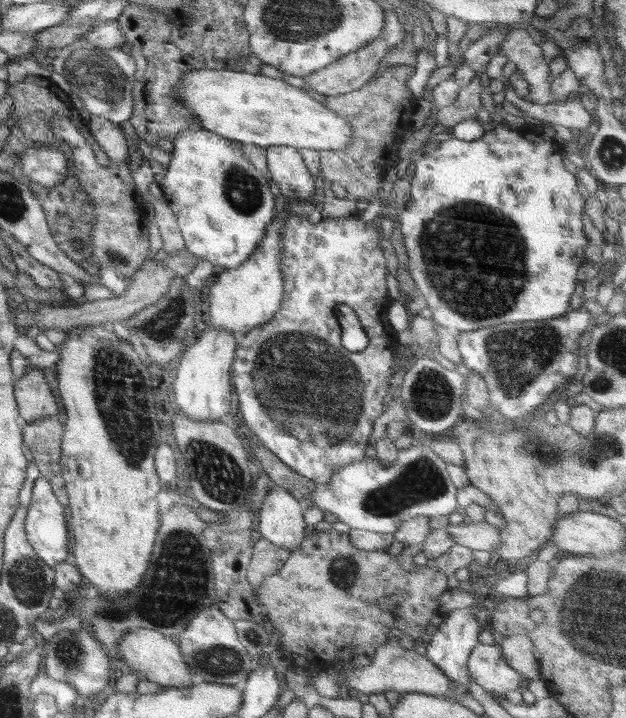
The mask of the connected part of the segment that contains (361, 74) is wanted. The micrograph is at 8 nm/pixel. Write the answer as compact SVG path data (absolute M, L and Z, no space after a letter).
M384 10L384 17L386 17L386 20L384 20L384 28L382 28L380 36L376 36L374 40L370 40L370 42L364 44L362 48L358 48L356 52L340 56L338 60L332 62L332 64L328 64L328 66L324 66L324 68L321 68L319 71L316 70L310 72L310 74L302 75L304 81L308 83L306 90L320 98L350 93L369 84L378 69L380 60L382 60L392 48L396 48L398 44L404 42L404 24L400 23L396 12Z

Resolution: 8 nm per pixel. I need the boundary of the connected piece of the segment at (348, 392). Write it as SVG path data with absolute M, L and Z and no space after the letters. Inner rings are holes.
M293 215L282 227L282 251L280 251L280 271L283 279L283 298L278 313L271 322L250 330L246 335L239 337L237 348L234 352L234 361L231 368L231 382L234 391L238 394L240 404L239 411L244 416L246 425L256 434L255 440L268 450L272 451L284 464L294 469L298 474L310 478L318 484L324 484L334 476L342 466L348 466L352 462L360 462L366 458L370 438L373 433L374 421L385 411L386 401L389 397L389 382L392 378L391 366L395 352L399 349L397 333L390 327L387 309L393 301L388 295L386 277L388 276L388 262L384 257L380 239L382 229L376 227L372 221L364 221L358 216L323 219L316 224L306 218ZM336 304L350 306L360 322L366 334L368 334L369 346L361 352L349 352L341 344L341 327L334 317L333 309Z

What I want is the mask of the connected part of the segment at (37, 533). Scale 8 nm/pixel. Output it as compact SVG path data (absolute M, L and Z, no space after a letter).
M42 476L38 477L33 482L32 497L30 506L27 508L24 526L30 546L38 555L38 558L52 570L59 563L65 562L68 554L70 554L68 535L71 532L66 527L67 520L66 516L64 516L64 508L65 506L56 498L50 481Z

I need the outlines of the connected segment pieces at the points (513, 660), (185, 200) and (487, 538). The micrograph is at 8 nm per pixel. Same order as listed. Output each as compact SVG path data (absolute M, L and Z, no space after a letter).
M517 632L504 638L499 638L499 645L503 654L503 658L514 667L519 673L527 679L538 680L541 675L538 675L537 653L535 653L534 643L529 637L529 634Z
M186 130L178 134L176 140L174 140L174 148L172 150L173 156L168 165L167 172L164 175L164 179L159 186L162 189L165 201L170 207L170 210L176 215L176 222L178 223L178 228L184 237L184 246L190 251L195 257L200 258L200 260L206 259L210 261L213 265L222 266L222 268L236 268L240 266L244 260L248 260L252 255L252 252L258 248L260 240L266 236L266 228L268 224L274 219L274 204L275 196L270 192L268 180L250 161L244 157L244 148L242 150L242 142L236 140L230 140L230 138L222 137L216 133L210 132L209 130L198 130L198 132L192 132L192 130Z
M464 522L457 525L448 525L446 531L454 537L456 544L472 548L472 550L496 551L496 548L502 544L500 539L500 529L482 522Z

